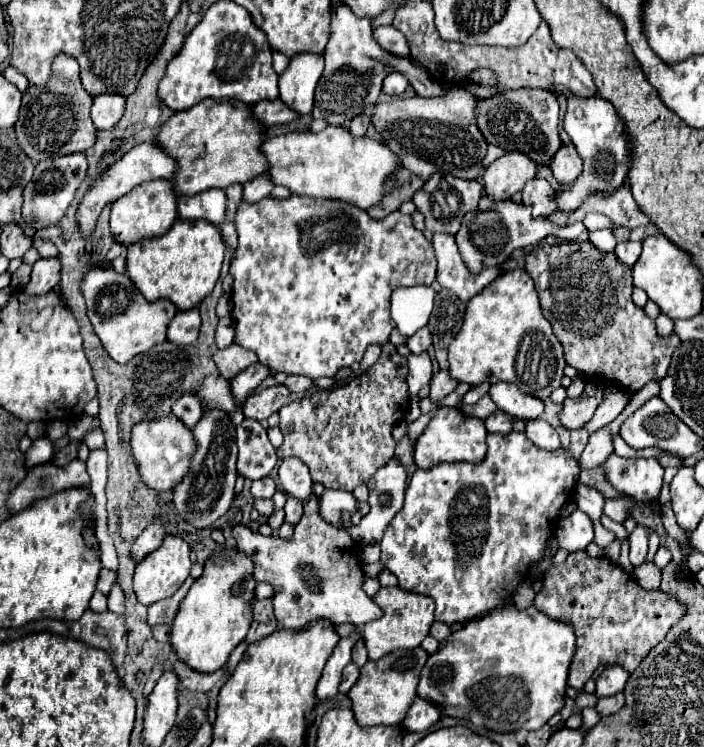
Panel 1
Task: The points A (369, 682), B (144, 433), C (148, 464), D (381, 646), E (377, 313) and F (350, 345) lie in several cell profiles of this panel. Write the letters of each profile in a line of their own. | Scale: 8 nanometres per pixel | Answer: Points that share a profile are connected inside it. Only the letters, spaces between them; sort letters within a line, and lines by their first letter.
A
B C
D
E F

